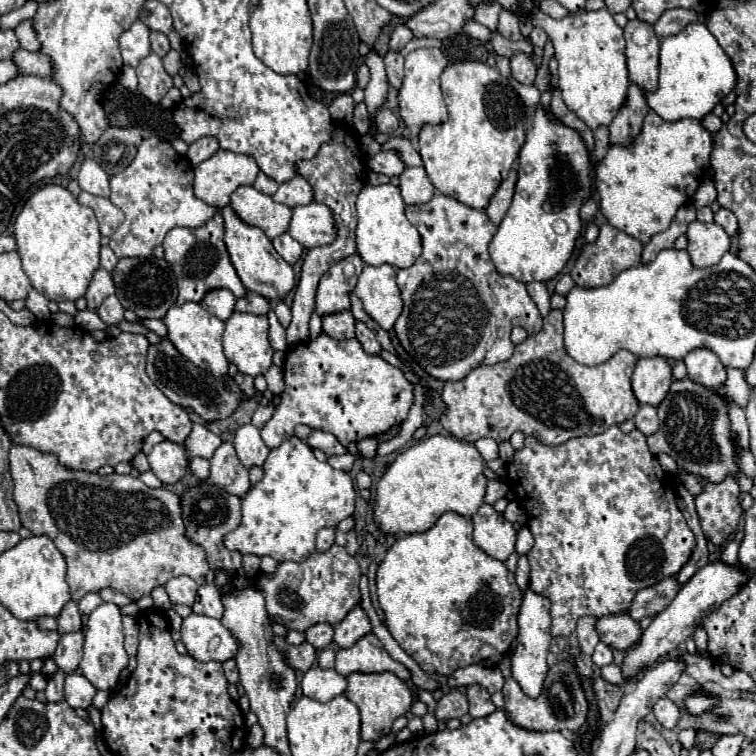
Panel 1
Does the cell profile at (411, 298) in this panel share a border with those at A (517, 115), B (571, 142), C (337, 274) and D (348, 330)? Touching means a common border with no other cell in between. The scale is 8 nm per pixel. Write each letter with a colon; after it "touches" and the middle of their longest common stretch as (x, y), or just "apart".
A: touches (458, 201)
B: touches (495, 266)
C: apart
D: apart

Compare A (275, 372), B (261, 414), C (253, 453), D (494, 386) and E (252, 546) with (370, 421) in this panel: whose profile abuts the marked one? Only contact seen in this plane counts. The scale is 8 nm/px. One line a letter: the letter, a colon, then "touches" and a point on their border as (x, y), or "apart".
A: touches (283, 379)
B: touches (268, 419)
C: touches (263, 440)
D: apart
E: touches (281, 442)

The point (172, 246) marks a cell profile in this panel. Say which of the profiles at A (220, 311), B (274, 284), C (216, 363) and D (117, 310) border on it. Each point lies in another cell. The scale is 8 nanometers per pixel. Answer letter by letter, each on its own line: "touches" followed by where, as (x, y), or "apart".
A: touches (219, 288)
B: touches (229, 254)
C: touches (187, 302)
D: apart

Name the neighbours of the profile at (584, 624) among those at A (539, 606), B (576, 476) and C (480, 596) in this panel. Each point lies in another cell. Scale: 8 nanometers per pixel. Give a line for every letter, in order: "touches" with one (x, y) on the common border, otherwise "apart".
A: apart
B: touches (583, 616)
C: apart

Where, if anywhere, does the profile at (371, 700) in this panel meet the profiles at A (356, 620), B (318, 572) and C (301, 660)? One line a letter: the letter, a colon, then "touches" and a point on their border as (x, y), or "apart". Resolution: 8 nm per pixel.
A: apart
B: apart
C: apart

